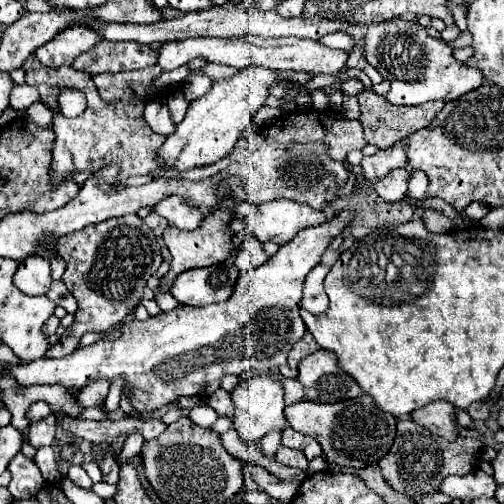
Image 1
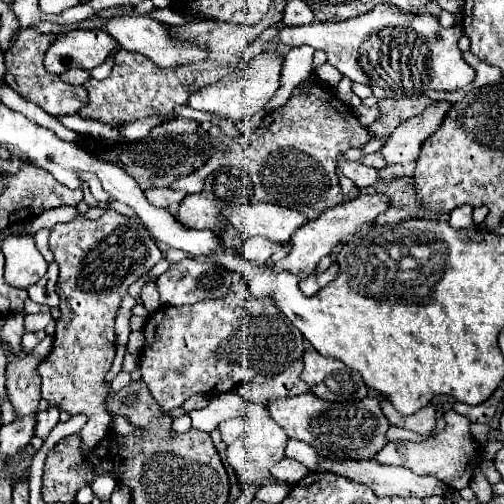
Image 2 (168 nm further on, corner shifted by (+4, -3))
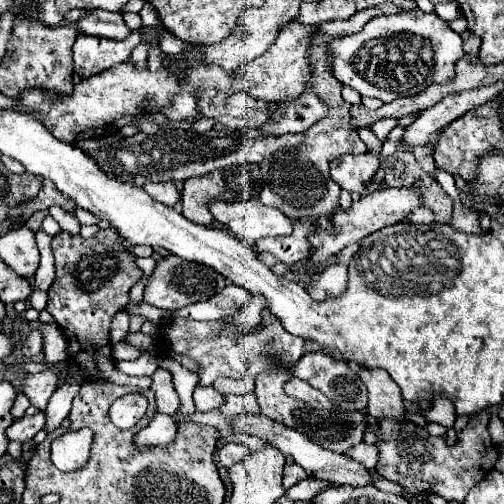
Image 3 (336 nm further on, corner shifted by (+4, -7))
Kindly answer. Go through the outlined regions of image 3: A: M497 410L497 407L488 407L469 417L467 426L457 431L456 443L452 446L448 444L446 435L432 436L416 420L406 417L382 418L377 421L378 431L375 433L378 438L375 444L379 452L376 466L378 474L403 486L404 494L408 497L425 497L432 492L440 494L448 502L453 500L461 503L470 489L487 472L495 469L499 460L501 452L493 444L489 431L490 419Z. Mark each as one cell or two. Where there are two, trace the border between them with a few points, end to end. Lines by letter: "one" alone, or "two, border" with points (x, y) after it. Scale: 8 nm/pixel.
A: one

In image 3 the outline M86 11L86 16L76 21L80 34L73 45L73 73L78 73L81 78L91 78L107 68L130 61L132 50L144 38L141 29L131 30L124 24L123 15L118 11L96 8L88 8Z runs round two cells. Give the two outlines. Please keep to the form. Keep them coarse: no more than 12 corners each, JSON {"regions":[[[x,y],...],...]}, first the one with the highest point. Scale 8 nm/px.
{"regions":[[[86,9],[80,33],[127,39],[131,28],[116,11]],[[80,33],[73,45],[73,73],[91,78],[130,61],[144,38]]]}

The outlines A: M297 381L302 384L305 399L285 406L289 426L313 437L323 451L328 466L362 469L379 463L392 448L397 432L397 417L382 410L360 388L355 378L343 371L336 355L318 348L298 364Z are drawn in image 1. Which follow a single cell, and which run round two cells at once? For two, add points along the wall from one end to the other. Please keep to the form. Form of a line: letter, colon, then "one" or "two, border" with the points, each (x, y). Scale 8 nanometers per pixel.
A: two, border (363, 393), (353, 398), (337, 400), (335, 402), (320, 403), (305, 399)

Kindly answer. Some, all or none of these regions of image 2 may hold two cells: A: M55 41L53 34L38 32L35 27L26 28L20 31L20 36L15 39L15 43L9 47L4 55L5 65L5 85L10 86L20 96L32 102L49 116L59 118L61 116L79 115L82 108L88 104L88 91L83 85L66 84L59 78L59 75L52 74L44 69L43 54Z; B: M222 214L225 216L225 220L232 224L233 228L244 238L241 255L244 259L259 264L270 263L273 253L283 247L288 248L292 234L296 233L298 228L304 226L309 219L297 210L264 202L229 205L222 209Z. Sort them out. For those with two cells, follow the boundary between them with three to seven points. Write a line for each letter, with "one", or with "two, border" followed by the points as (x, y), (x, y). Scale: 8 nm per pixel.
A: one
B: two, border (244, 238), (248, 236), (263, 236), (283, 246)

